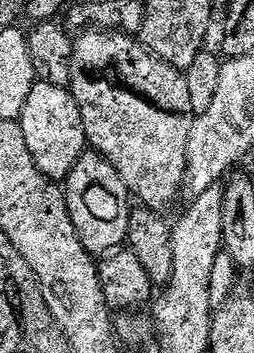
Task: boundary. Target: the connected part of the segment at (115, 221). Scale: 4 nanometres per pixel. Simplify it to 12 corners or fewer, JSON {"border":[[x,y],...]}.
{"border":[[102,155],[64,179],[72,226],[89,254],[125,245],[129,192]]}

